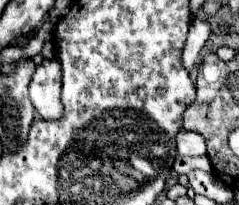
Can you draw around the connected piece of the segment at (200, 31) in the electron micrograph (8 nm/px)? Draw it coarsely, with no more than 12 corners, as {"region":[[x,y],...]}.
{"region":[[204,20],[192,22],[182,62],[188,70],[208,42],[212,28]]}

